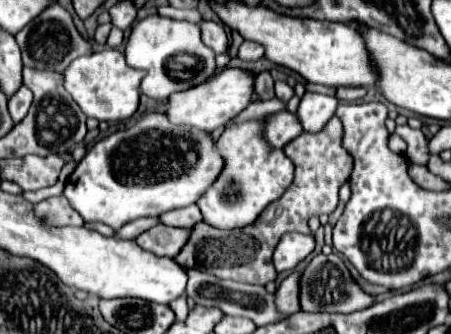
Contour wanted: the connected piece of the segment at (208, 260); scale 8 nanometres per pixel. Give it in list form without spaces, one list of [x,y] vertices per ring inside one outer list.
[[[332,117],[322,131],[302,133],[300,137],[290,141],[284,147],[284,151],[292,159],[296,173],[286,193],[278,201],[270,203],[252,225],[246,225],[242,229],[224,231],[208,225],[206,221],[200,221],[198,225],[192,227],[186,245],[180,249],[174,261],[186,269],[200,269],[218,279],[232,279],[238,283],[266,285],[268,281],[274,281],[276,269],[272,265],[272,253],[280,237],[292,231],[310,233],[308,219],[312,215],[320,217],[322,213],[330,215],[338,205],[338,189],[350,179],[352,157],[350,153],[346,153],[346,149],[342,149],[340,137],[342,137],[342,123],[338,121],[338,117]]]

